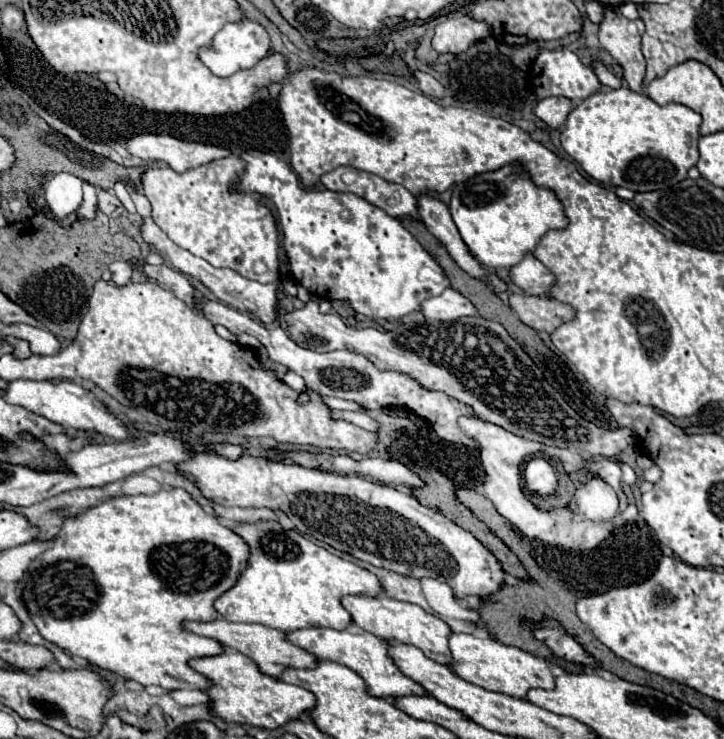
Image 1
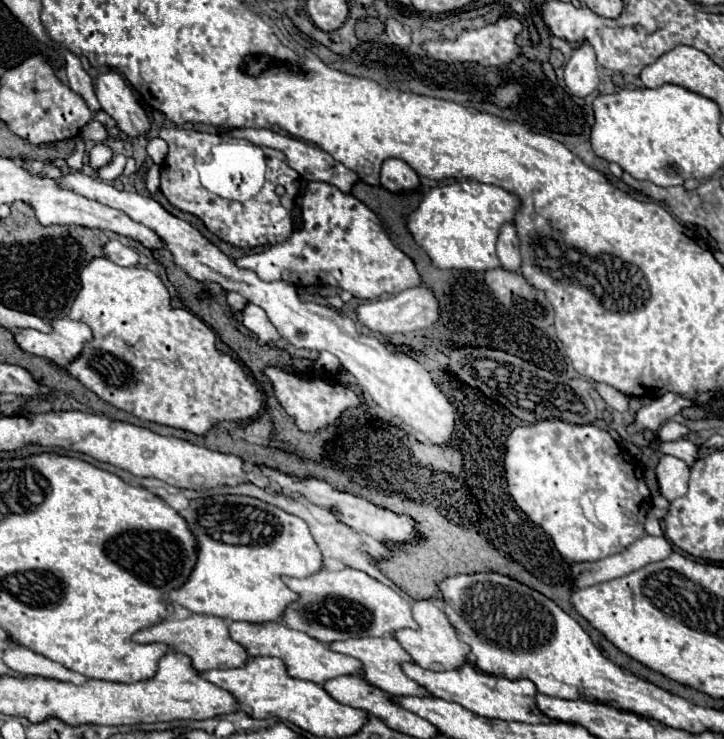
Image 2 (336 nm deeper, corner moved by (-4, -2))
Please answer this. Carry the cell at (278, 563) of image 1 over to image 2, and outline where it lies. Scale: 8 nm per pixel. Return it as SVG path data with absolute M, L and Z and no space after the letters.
M207 496L199 500L191 500L189 508L179 512L199 542L199 558L191 572L187 584L179 590L169 592L169 600L181 604L197 614L211 614L219 618L229 618L233 622L277 622L283 618L287 604L295 602L299 596L283 584L283 576L307 578L319 570L323 570L321 550L311 536L307 524L287 514L271 504L265 504L257 498L249 496Z

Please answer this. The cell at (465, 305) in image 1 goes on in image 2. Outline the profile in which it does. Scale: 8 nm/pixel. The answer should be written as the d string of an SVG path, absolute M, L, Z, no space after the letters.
M415 286L415 288L407 288L399 294L395 294L391 298L359 304L357 318L369 330L381 332L381 334L425 330L425 328L431 328L431 324L435 324L435 320L439 320L439 300L435 300L435 296L431 296L431 292L427 292L427 288Z

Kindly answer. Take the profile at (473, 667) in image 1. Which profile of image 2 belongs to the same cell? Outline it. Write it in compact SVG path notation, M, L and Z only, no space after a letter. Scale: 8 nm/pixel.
M415 600L411 608L413 608L413 618L419 624L419 630L409 630L409 628L397 630L395 638L411 654L415 664L435 672L465 666L469 648L467 644L463 644L463 640L459 640L455 628L451 628L451 622L447 620L447 614L441 610L441 606L435 600Z

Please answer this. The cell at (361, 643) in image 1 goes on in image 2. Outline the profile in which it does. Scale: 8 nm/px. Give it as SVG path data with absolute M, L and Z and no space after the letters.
M233 622L229 626L231 638L239 642L249 656L277 656L287 664L287 672L293 678L313 680L317 684L325 684L327 680L339 676L357 676L363 678L363 664L351 656L343 656L339 652L331 652L329 644L319 642L305 632L287 628L283 622L267 622L267 624L249 624L249 622Z

